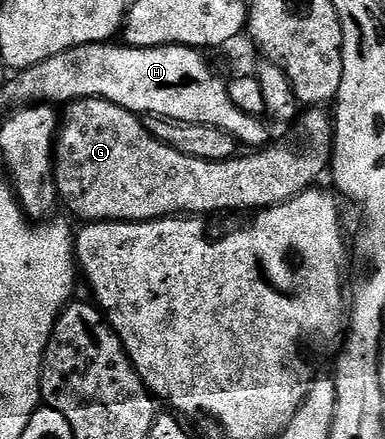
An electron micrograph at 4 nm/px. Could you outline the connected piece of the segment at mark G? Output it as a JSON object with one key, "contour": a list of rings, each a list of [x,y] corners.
{"contour":[[[78,99],[65,111],[54,145],[54,184],[58,187],[61,206],[79,215],[82,221],[91,223],[143,223],[171,217],[211,217],[217,211],[253,212],[278,207],[311,190],[325,171],[327,174],[332,163],[334,120],[326,109],[310,109],[301,116],[302,144],[299,147],[289,151],[286,147],[267,145],[223,163],[188,157],[172,149],[164,141],[152,137],[139,116],[107,99]]]}

